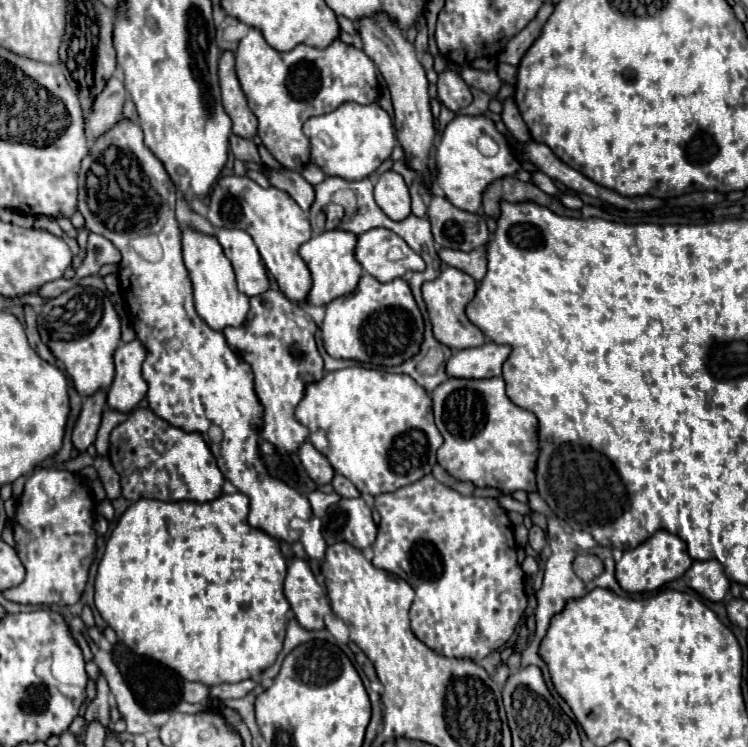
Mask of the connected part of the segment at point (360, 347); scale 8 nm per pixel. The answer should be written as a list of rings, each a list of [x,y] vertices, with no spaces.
[[[364,274],[352,294],[336,298],[326,306],[322,342],[332,358],[358,360],[370,366],[396,366],[418,352],[422,332],[424,320],[408,282],[394,278],[382,284],[374,276]]]

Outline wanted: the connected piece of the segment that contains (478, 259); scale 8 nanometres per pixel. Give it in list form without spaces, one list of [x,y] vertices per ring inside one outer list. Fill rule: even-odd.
[[[442,248],[442,250],[438,250],[438,256],[444,264],[470,274],[476,282],[480,282],[486,274],[486,252],[484,252],[484,248],[474,248],[472,252]]]

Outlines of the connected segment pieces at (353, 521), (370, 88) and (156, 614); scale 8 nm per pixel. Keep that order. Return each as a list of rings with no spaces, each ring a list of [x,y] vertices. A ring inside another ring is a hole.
[[[342,498],[332,504],[322,518],[322,534],[326,544],[346,540],[360,550],[372,546],[376,540],[376,526],[364,498]]]
[[[250,28],[248,36],[238,42],[236,74],[248,106],[258,118],[262,144],[284,168],[298,172],[310,162],[310,142],[306,142],[302,132],[302,124],[310,116],[328,114],[344,102],[372,104],[378,100],[374,62],[360,48],[344,44],[338,38],[326,48],[298,44],[290,52],[276,52],[262,38],[260,30]]]
[[[236,492],[236,494],[222,494],[220,498],[216,498],[216,500],[212,500],[212,502],[160,502],[160,500],[138,500],[138,502],[130,504],[130,506],[126,508],[126,512],[120,516],[116,528],[112,530],[112,534],[110,534],[110,538],[108,538],[108,542],[106,542],[106,550],[104,550],[104,556],[102,556],[102,560],[100,560],[98,574],[96,574],[96,584],[94,584],[94,604],[96,604],[96,610],[98,610],[100,616],[106,620],[106,624],[116,632],[118,640],[124,642],[132,652],[136,652],[136,654],[140,654],[140,656],[148,656],[148,658],[158,660],[160,664],[172,668],[174,672],[178,672],[178,674],[182,676],[183,681],[202,682],[202,684],[206,684],[206,686],[214,686],[214,684],[222,684],[222,682],[242,682],[242,680],[248,680],[248,678],[256,680],[268,666],[272,666],[274,660],[276,660],[276,656],[278,656],[278,652],[282,650],[282,642],[284,642],[284,636],[286,636],[286,622],[288,622],[288,620],[286,620],[286,612],[290,610],[290,604],[288,604],[288,600],[284,598],[284,592],[282,592],[284,576],[286,576],[286,558],[282,556],[282,550],[280,550],[278,540],[272,538],[272,536],[268,536],[268,534],[262,532],[262,530],[252,528],[252,526],[246,522],[246,518],[248,518],[248,498],[246,498],[244,494],[240,494],[240,492]]]

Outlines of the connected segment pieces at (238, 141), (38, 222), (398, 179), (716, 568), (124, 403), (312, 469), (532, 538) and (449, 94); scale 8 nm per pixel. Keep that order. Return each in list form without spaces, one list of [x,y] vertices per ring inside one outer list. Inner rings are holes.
[[[232,134],[230,136],[230,150],[242,162],[258,162],[258,164],[262,162],[260,156],[258,156],[256,144],[252,140],[248,140],[248,138],[240,138],[240,136]]]
[[[36,216],[34,218],[34,228],[42,228],[42,230],[54,234],[54,236],[62,236],[62,230],[60,230],[58,222],[50,216]]]
[[[388,170],[378,176],[374,186],[374,198],[376,204],[384,210],[384,214],[392,220],[402,220],[410,214],[410,194],[404,178]]]
[[[696,560],[684,574],[684,582],[710,602],[724,600],[730,588],[730,580],[724,574],[724,566],[718,560]]]
[[[138,340],[128,344],[120,344],[114,352],[114,382],[108,392],[106,404],[110,410],[130,412],[148,392],[148,384],[142,378],[142,362],[146,358],[146,350]]]
[[[308,440],[298,448],[298,456],[300,456],[302,466],[306,468],[306,472],[316,484],[328,484],[332,480],[334,470],[330,462]]]
[[[532,526],[532,528],[530,528],[528,542],[530,542],[532,550],[540,552],[540,550],[546,546],[546,534],[544,534],[544,530],[542,530],[542,528],[538,528],[538,526]]]
[[[458,70],[440,72],[436,84],[438,84],[438,98],[448,110],[458,112],[460,108],[464,108],[464,80],[458,74]]]

